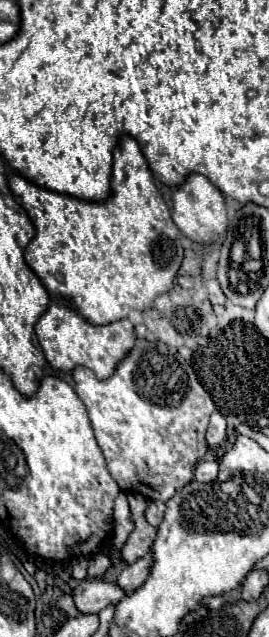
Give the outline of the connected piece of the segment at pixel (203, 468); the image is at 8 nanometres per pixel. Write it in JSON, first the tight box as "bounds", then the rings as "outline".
{"bounds":[195,460,217,482],"outline":[[[203,460],[197,464],[195,480],[199,482],[211,482],[217,478],[217,462],[215,460]]]}

